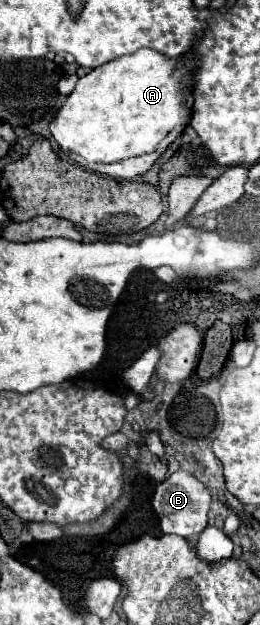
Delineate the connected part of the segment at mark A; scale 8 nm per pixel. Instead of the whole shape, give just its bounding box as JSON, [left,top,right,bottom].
[49,49,193,179]

